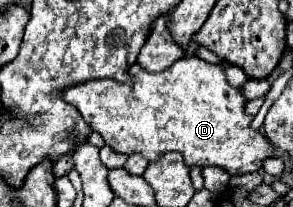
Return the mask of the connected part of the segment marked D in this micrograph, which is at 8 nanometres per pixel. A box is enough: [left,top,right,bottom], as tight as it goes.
[63,56,273,174]

